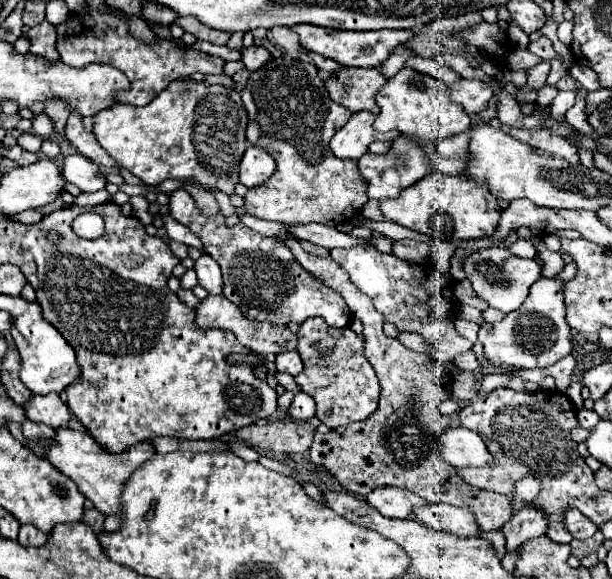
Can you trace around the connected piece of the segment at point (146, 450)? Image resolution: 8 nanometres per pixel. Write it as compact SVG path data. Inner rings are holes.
M68 427L58 429L56 433L56 441L58 445L54 445L48 453L48 461L60 469L64 475L68 475L80 489L80 493L84 497L88 497L94 507L104 513L104 515L118 515L118 495L122 493L124 481L130 477L130 473L140 467L146 459L150 459L154 455L154 449L148 441L136 443L126 451L120 453L112 453L106 447L102 447L90 433L86 431L72 431Z

